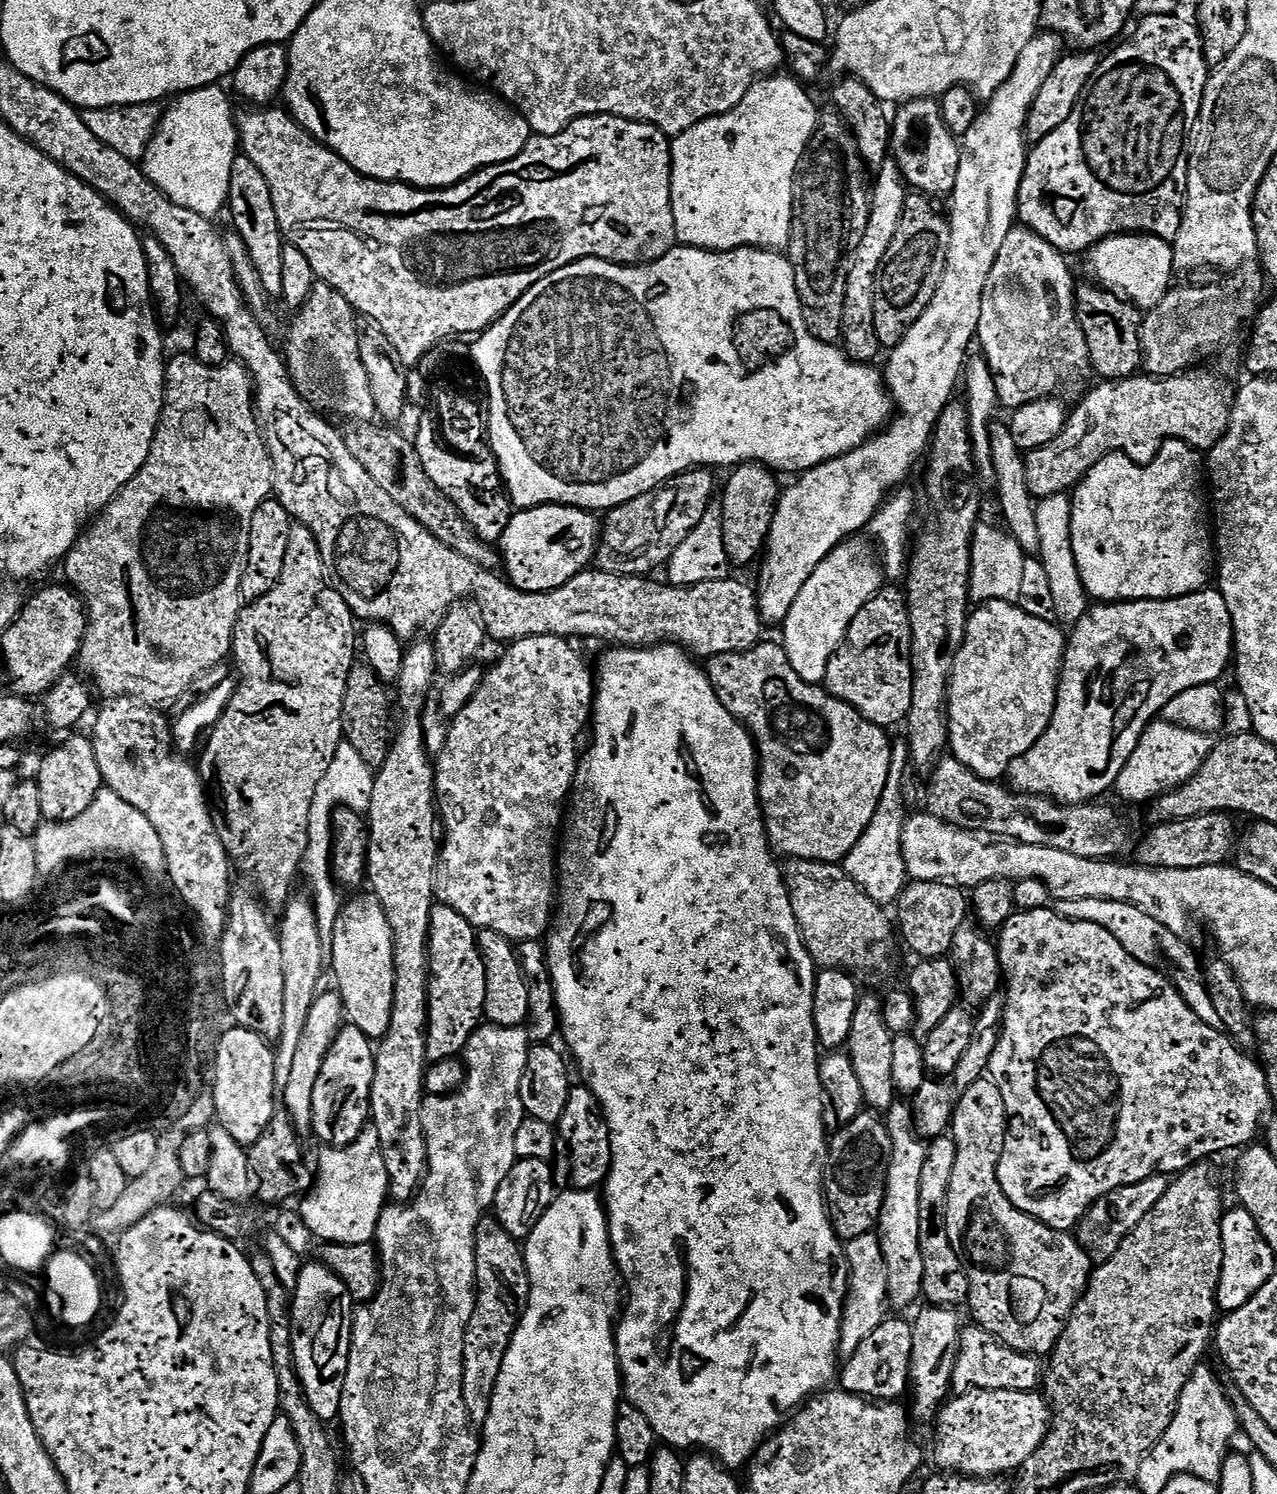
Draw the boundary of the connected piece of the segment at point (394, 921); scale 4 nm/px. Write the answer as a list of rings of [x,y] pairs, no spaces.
[[[424,638],[407,645],[402,662],[402,674],[398,681],[400,708],[398,704],[398,727],[394,732],[392,747],[386,762],[375,773],[374,794],[366,813],[368,826],[367,883],[382,902],[386,918],[390,918],[390,930],[394,942],[394,1002],[390,1014],[390,1026],[375,1045],[374,1076],[370,1124],[380,1139],[380,1153],[386,1162],[388,1195],[393,1201],[407,1202],[420,1191],[428,1171],[428,1147],[422,1130],[420,1105],[426,1099],[424,1077],[428,1059],[428,927],[434,907],[436,891],[436,861],[438,859],[438,805],[436,803],[436,769],[433,757],[428,757],[424,745],[424,724],[420,715],[432,688],[432,679],[438,676],[435,646]]]

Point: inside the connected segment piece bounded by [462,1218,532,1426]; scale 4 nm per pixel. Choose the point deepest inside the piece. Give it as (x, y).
(502, 1288)

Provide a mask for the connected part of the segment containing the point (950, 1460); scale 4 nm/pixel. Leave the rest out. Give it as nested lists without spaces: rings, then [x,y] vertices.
[[[973,1390],[953,1395],[934,1421],[937,1469],[973,1478],[1015,1473],[1038,1450],[1051,1423],[1051,1407],[1039,1391]]]

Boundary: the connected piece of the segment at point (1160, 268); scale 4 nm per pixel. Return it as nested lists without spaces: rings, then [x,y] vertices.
[[[1121,234],[1108,236],[1090,250],[1095,283],[1103,286],[1136,305],[1141,310],[1151,310],[1173,287],[1174,254],[1169,241],[1147,234]]]

